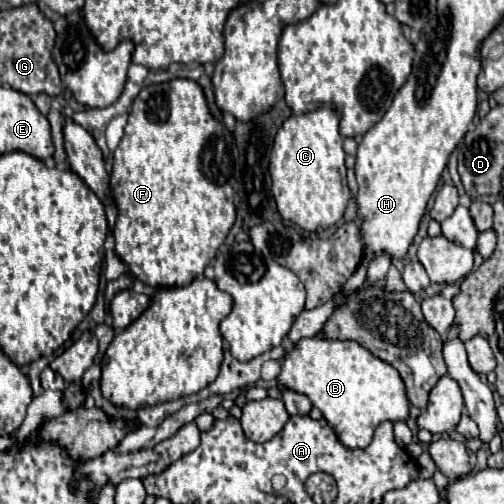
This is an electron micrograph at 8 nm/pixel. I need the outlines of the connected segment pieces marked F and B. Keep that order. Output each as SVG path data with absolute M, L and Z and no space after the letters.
M176 78L162 84L144 86L132 102L124 136L114 150L110 174L116 198L118 220L114 226L116 254L130 266L130 274L152 288L188 286L200 276L206 264L230 232L234 210L234 164L238 160L236 136L232 130L210 114L204 90L198 82Z
M302 338L284 358L278 360L278 364L282 366L278 388L288 388L308 396L312 406L324 414L338 440L350 450L366 448L376 426L384 420L396 422L408 418L410 402L400 374L388 362L372 356L358 342Z

